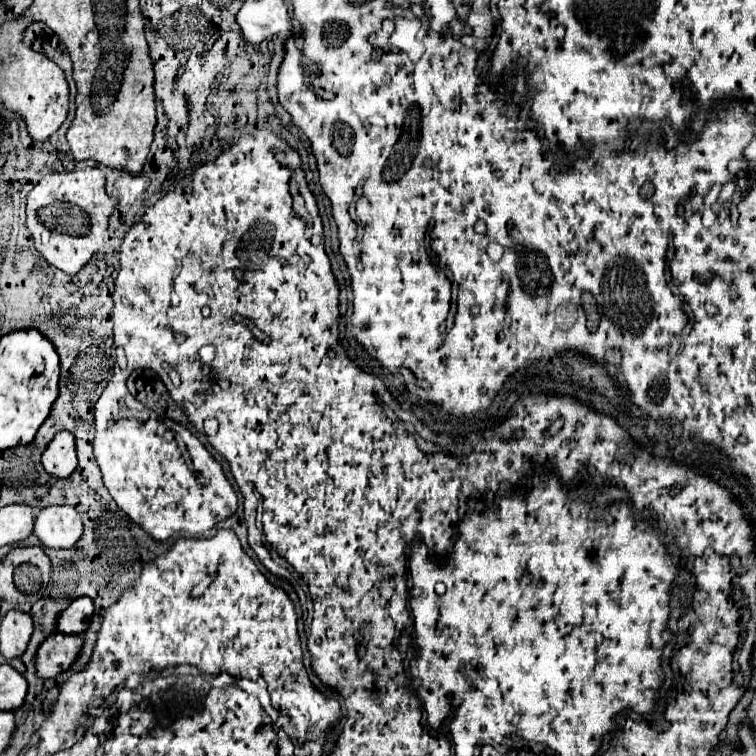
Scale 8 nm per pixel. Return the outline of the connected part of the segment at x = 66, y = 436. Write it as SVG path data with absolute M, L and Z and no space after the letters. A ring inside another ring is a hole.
M61 431L43 451L41 463L47 473L55 477L69 477L77 469L75 437L69 431Z

